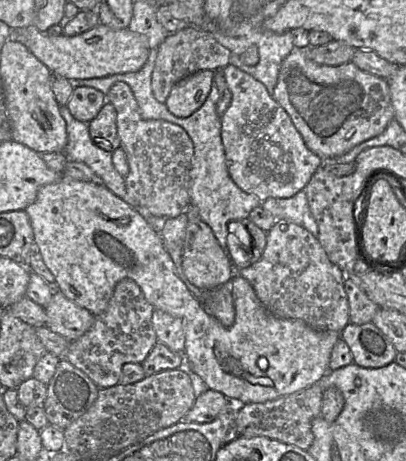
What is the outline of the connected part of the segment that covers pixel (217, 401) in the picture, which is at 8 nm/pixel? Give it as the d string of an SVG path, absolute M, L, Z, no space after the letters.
M207 388L196 397L193 407L182 421L209 423L222 413L238 412L244 405L239 400L229 400L222 393Z

